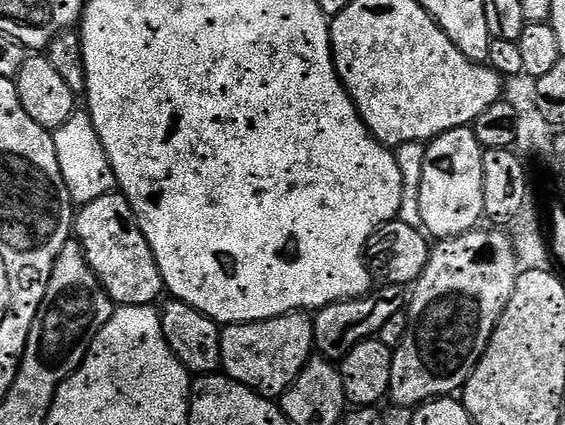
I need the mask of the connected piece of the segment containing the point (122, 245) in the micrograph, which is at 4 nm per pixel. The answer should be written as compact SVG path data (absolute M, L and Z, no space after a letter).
M113 192L98 196L98 200L79 207L74 218L74 238L84 249L90 268L117 307L148 308L159 294L165 293L154 252L123 194Z

